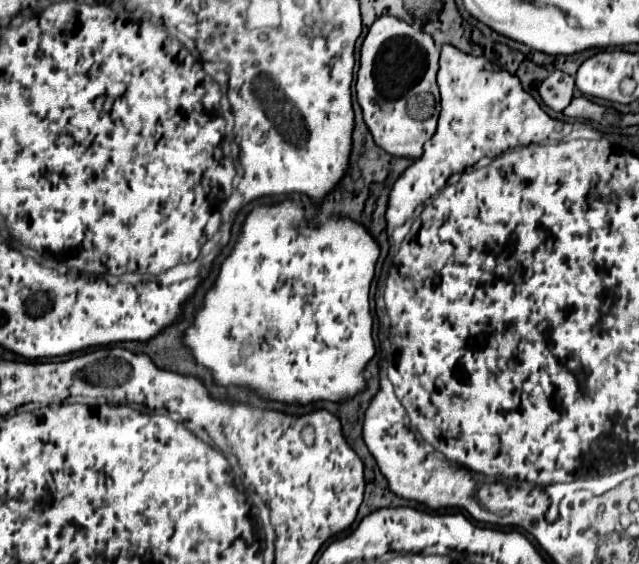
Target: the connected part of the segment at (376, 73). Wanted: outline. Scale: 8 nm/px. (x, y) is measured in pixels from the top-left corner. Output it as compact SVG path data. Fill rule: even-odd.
M381 16L369 28L359 52L359 72L357 72L357 102L363 108L365 124L379 148L391 156L417 160L423 154L423 144L435 134L439 118L439 88L435 82L439 70L439 50L429 34L421 28L411 26L395 16Z

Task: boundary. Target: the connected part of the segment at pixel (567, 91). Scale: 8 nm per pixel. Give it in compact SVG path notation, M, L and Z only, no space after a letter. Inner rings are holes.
M553 72L539 86L543 102L555 112L563 112L569 106L569 102L573 100L573 90L575 90L575 80L565 72Z

